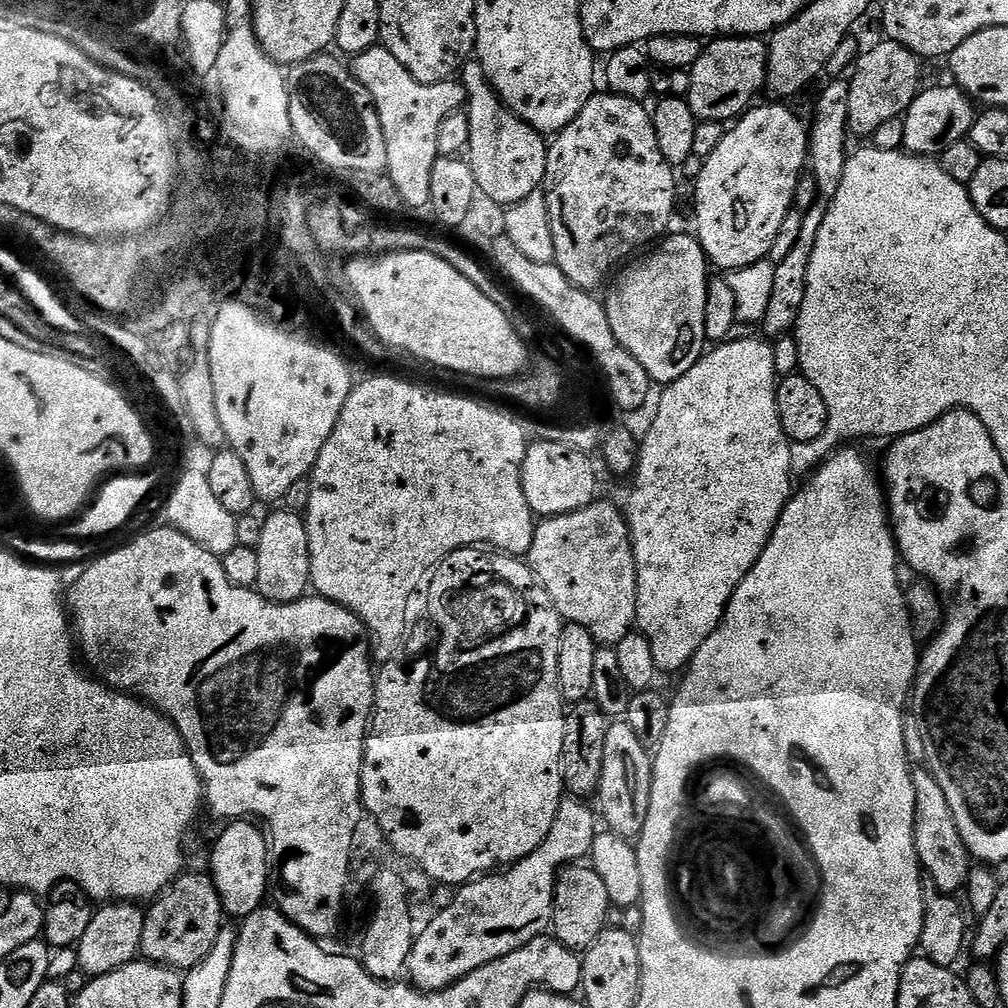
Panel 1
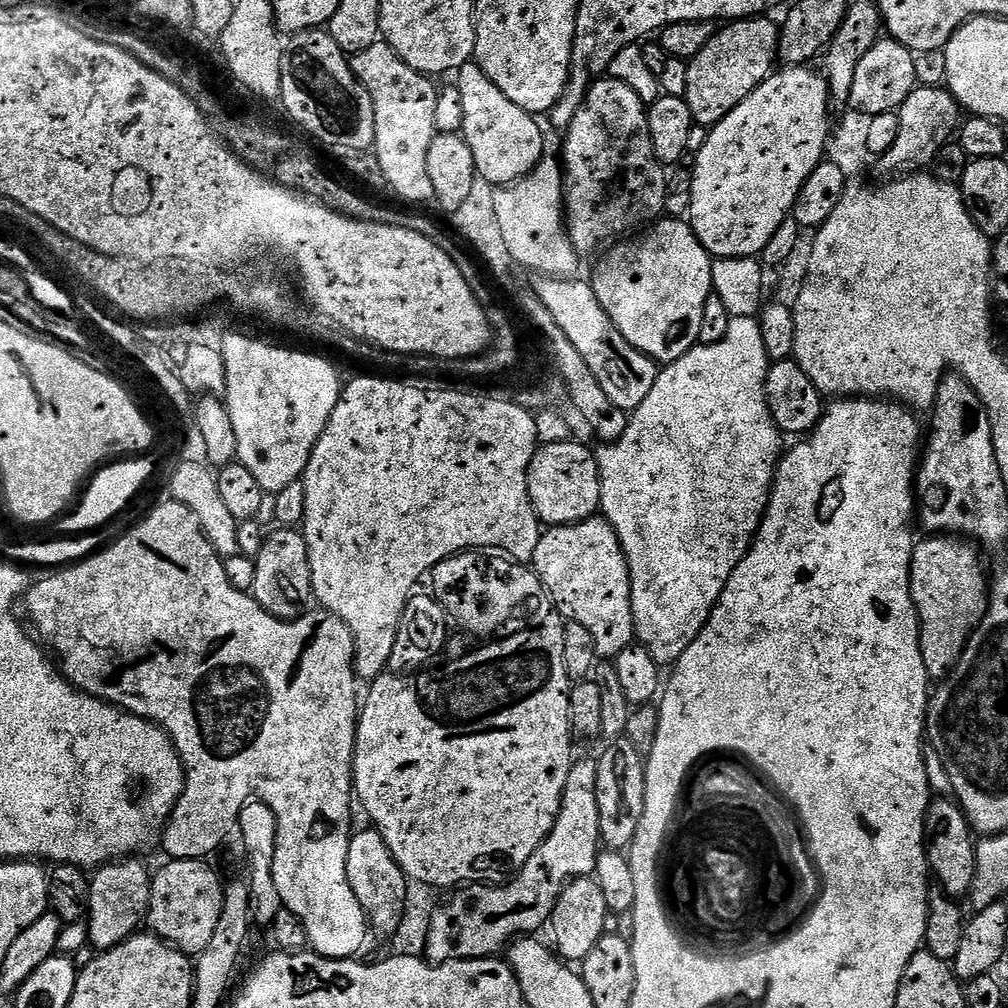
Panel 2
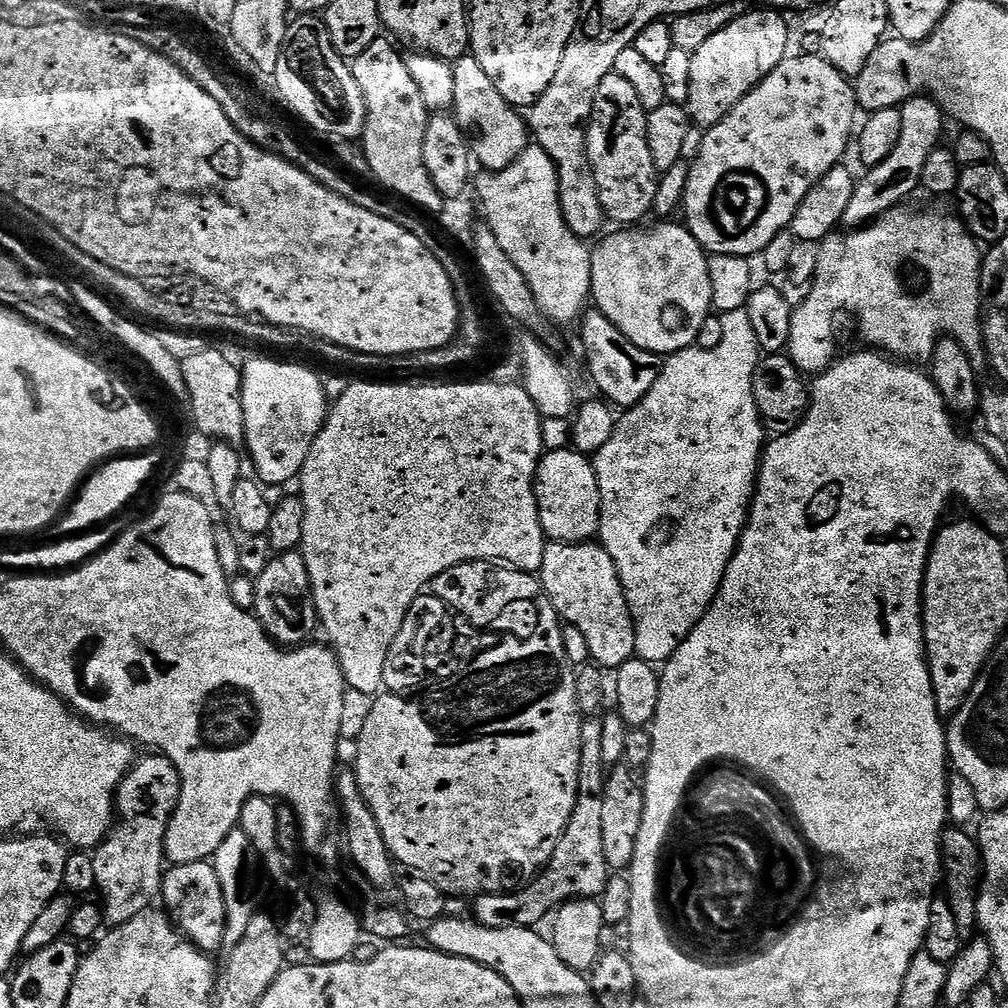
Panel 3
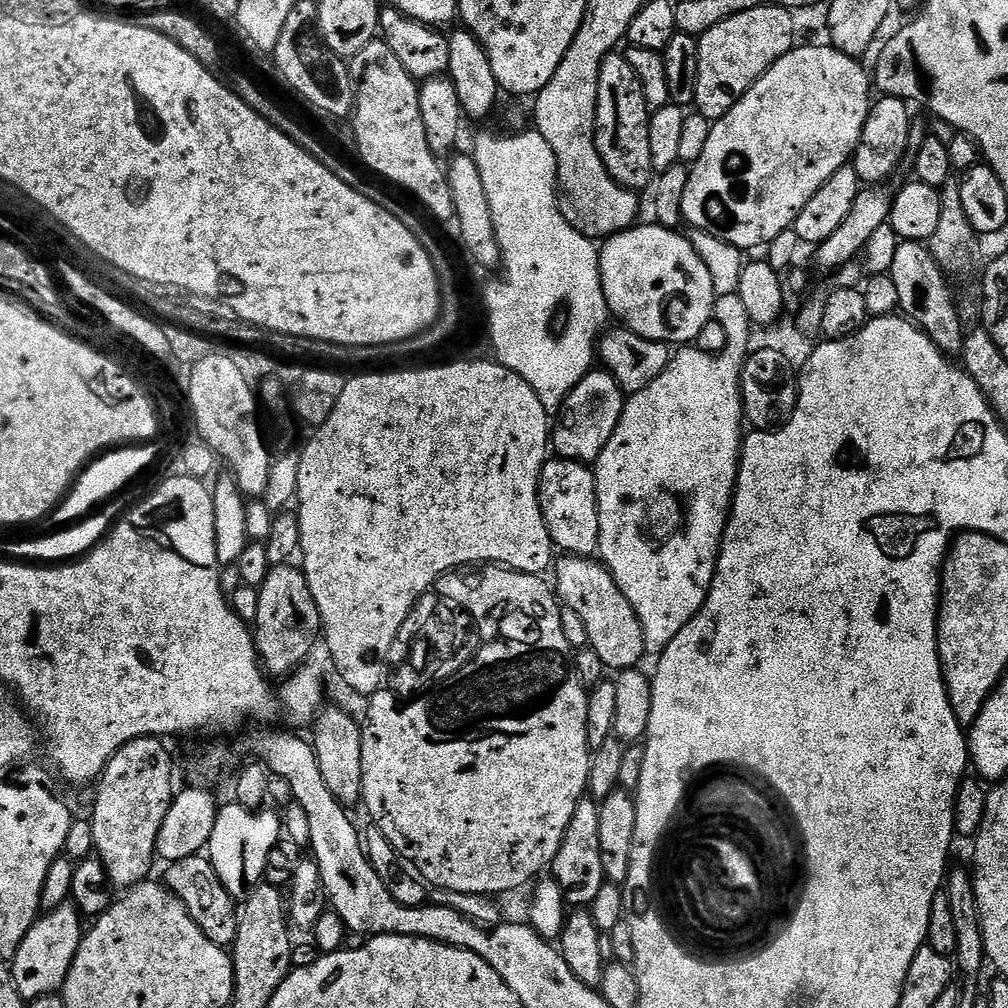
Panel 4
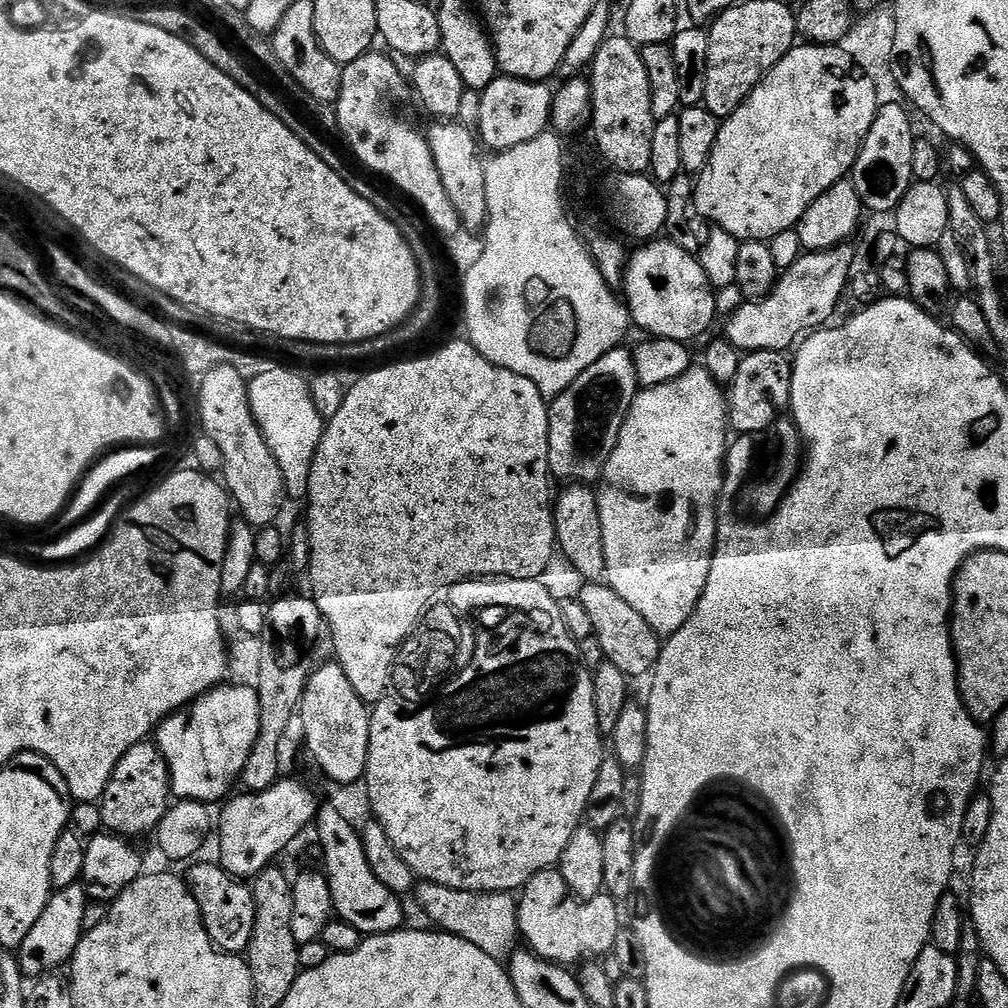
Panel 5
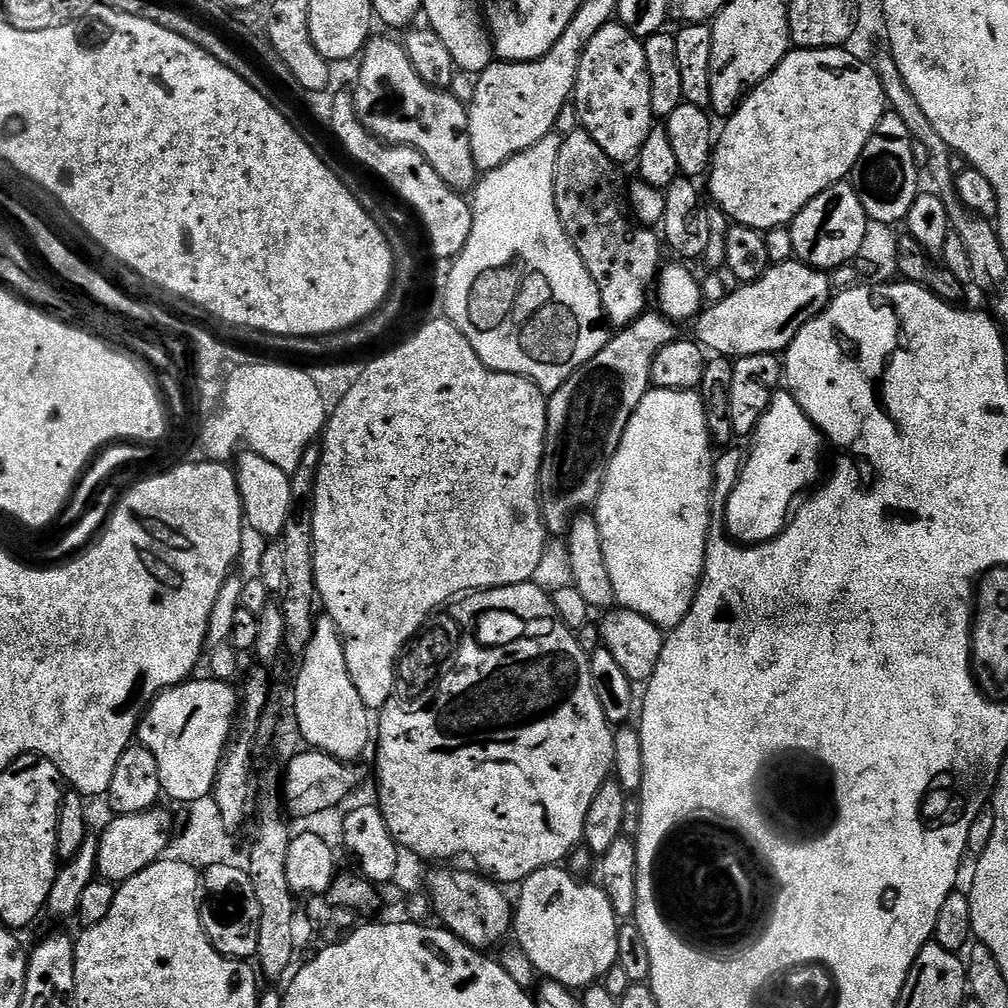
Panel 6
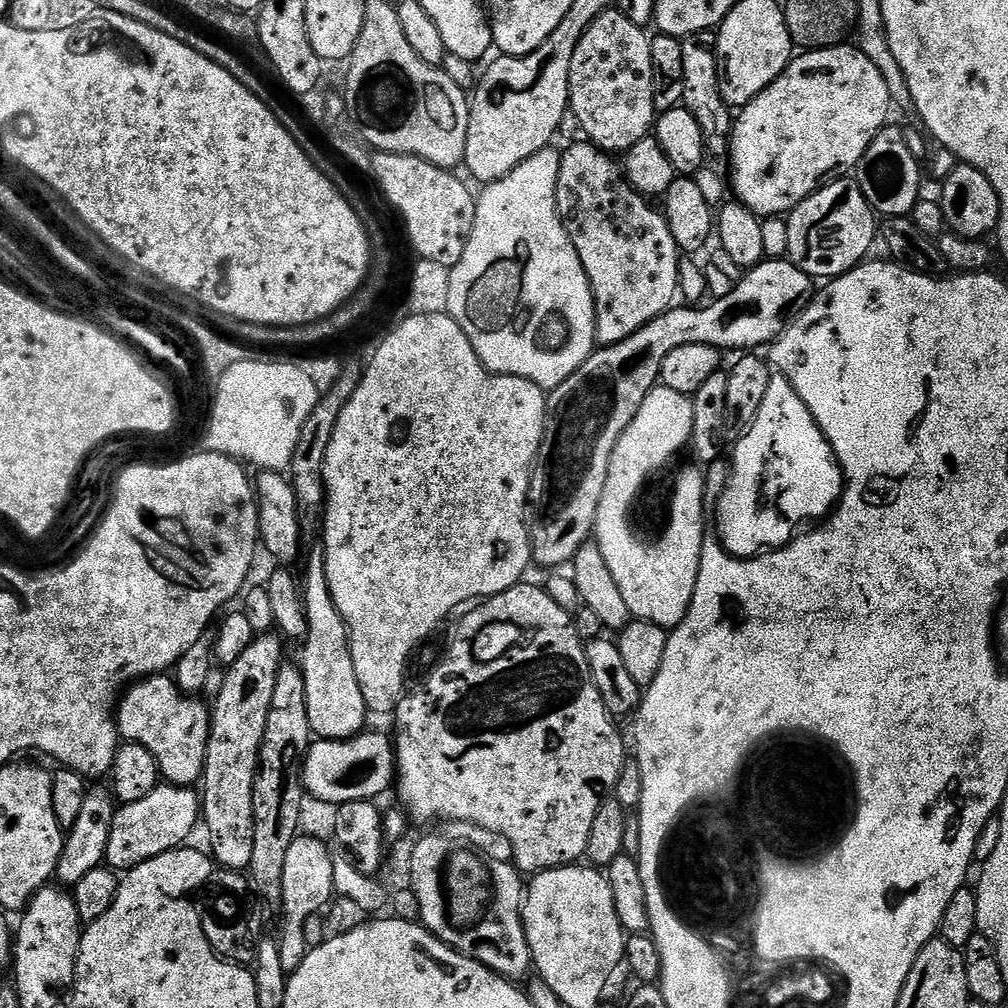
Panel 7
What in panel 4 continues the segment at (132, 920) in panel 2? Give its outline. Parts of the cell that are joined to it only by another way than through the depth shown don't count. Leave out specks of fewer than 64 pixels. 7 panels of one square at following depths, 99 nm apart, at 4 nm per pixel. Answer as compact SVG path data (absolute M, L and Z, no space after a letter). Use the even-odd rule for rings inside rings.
M143 736L126 742L122 750L112 756L103 776L95 785L96 805L92 808L92 843L95 855L104 865L108 879L116 890L131 890L145 883L152 872L152 863L158 860L158 845L162 839L164 823L168 811L172 808L176 792L176 768L172 765L172 756L163 739L155 736Z

